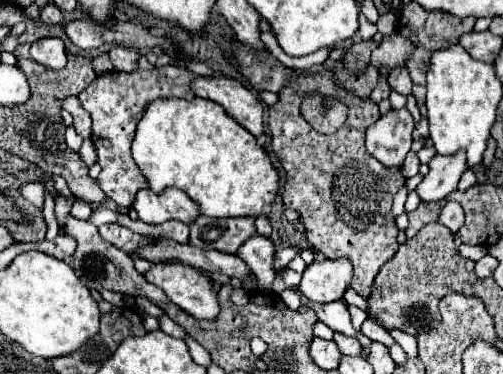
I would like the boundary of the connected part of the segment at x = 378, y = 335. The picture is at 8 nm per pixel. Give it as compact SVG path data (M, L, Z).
M369 318L363 322L361 332L363 332L367 338L371 338L373 342L381 342L381 344L387 344L387 346L393 346L393 344L395 344L395 338L393 338L389 332L385 332L379 324L375 324L373 320L369 320Z

